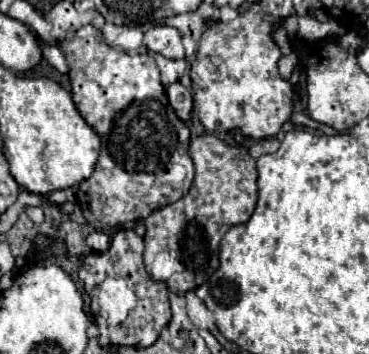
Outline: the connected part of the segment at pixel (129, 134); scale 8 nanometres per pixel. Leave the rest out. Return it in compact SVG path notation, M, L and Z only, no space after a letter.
M92 24L76 30L74 38L64 50L64 56L70 66L68 76L72 84L72 100L82 118L88 122L90 128L100 134L102 140L96 168L90 178L80 182L76 196L86 222L96 230L106 230L118 224L144 220L150 212L180 200L190 190L194 180L194 164L188 154L190 130L176 116L174 108L168 102L166 90L160 82L160 70L156 66L156 60L142 52L128 54L108 46L102 38L102 32Z

